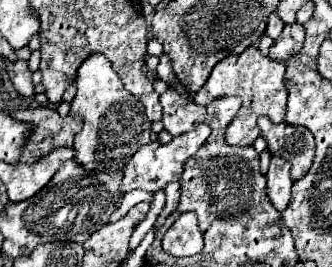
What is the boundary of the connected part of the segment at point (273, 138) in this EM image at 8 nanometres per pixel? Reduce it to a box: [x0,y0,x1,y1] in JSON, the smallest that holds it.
[257,116,315,180]

